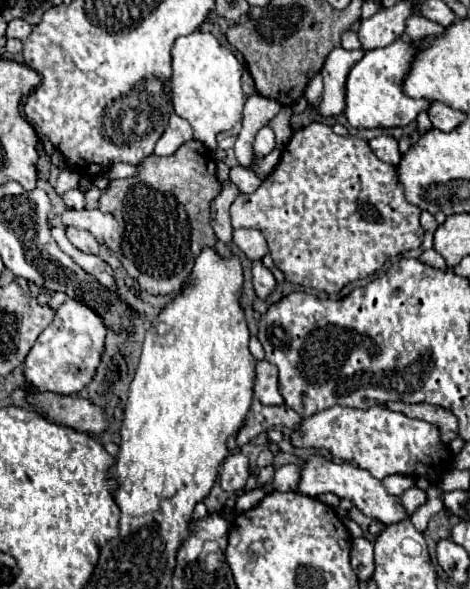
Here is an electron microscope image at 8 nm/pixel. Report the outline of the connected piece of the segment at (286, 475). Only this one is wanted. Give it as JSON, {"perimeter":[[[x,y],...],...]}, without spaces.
{"perimeter":[[[284,465],[276,469],[272,487],[276,491],[294,491],[298,487],[298,465]]]}

